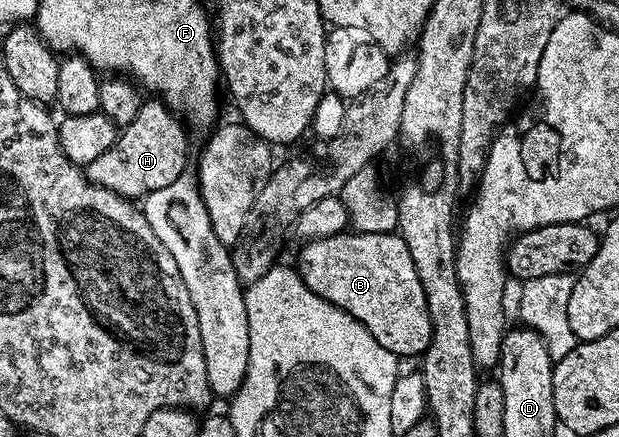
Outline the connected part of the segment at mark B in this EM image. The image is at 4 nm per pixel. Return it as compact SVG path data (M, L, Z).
M382 229L374 232L335 233L326 239L312 239L299 253L299 263L296 270L302 276L304 285L312 289L324 301L344 309L372 337L384 347L399 357L405 355L421 356L432 337L432 321L426 312L424 285L420 285L420 277L416 277L416 265L412 265L412 253L408 253L408 245L397 233L385 235Z

